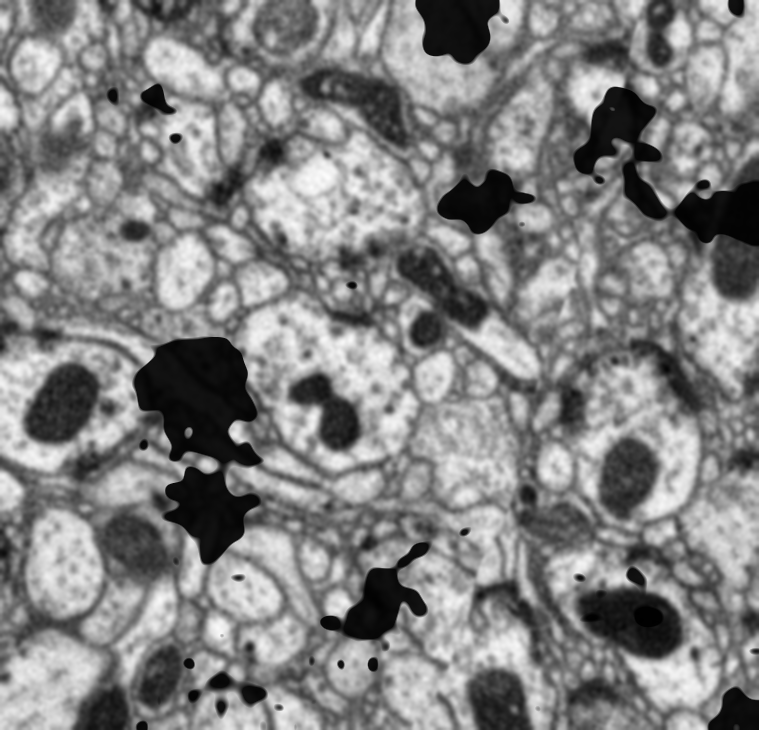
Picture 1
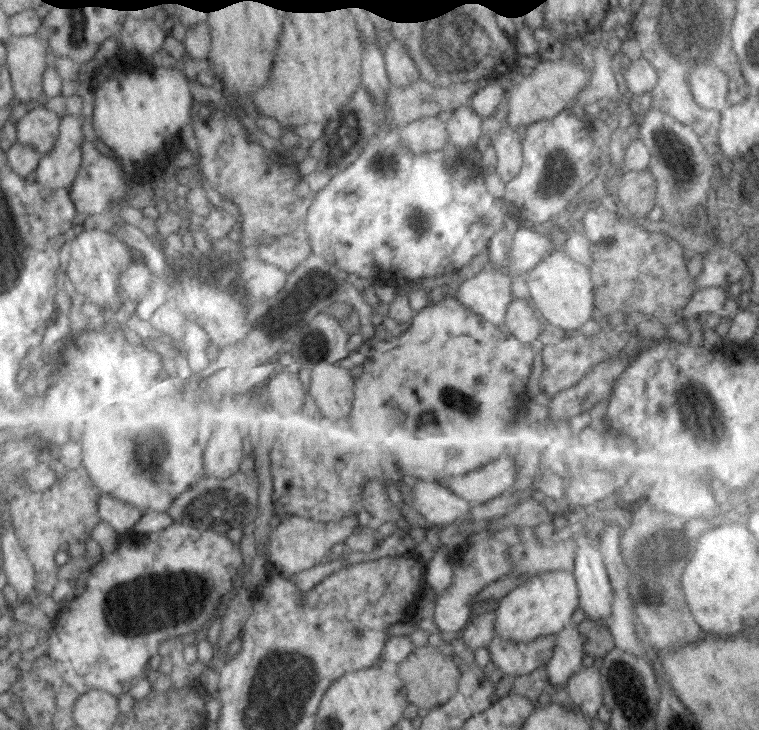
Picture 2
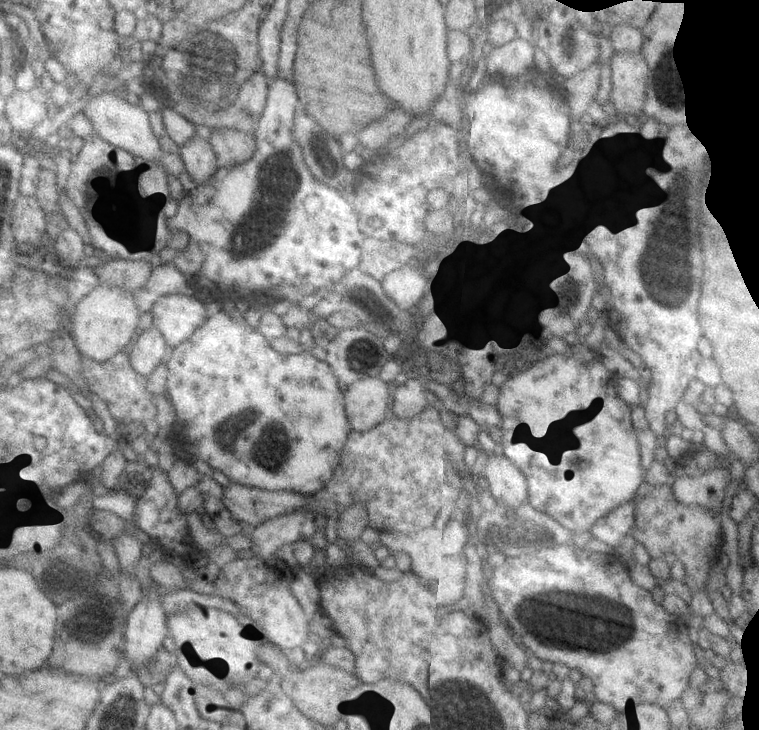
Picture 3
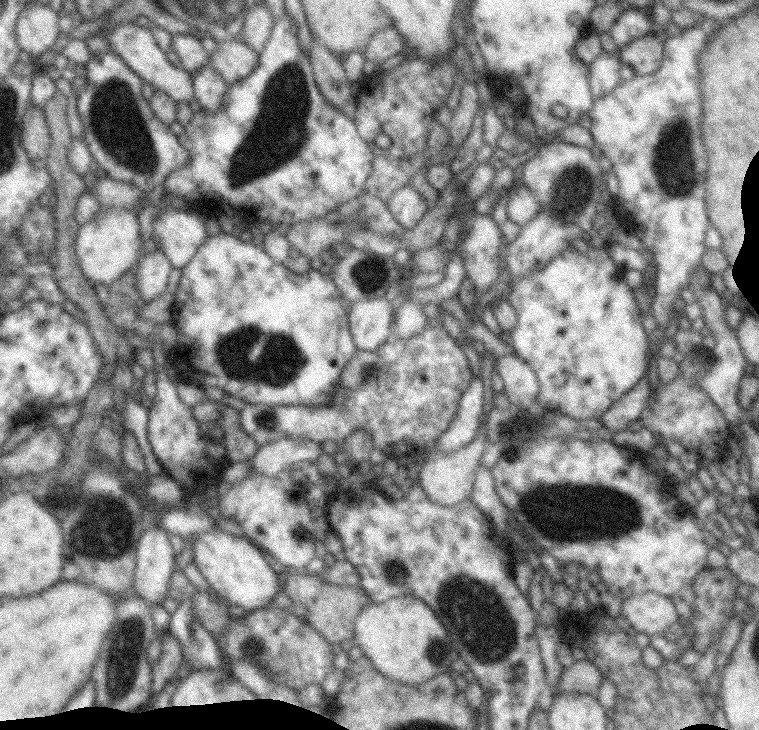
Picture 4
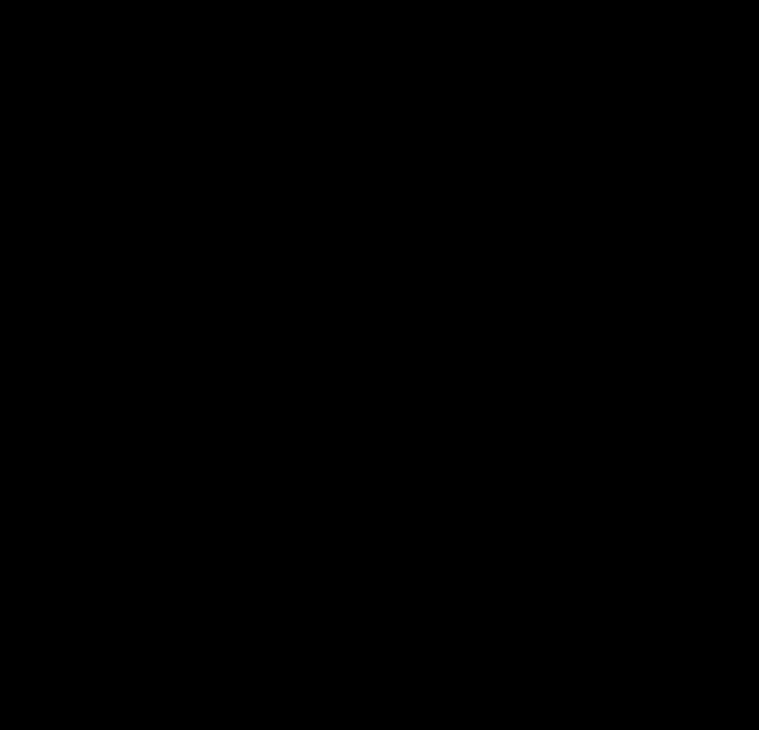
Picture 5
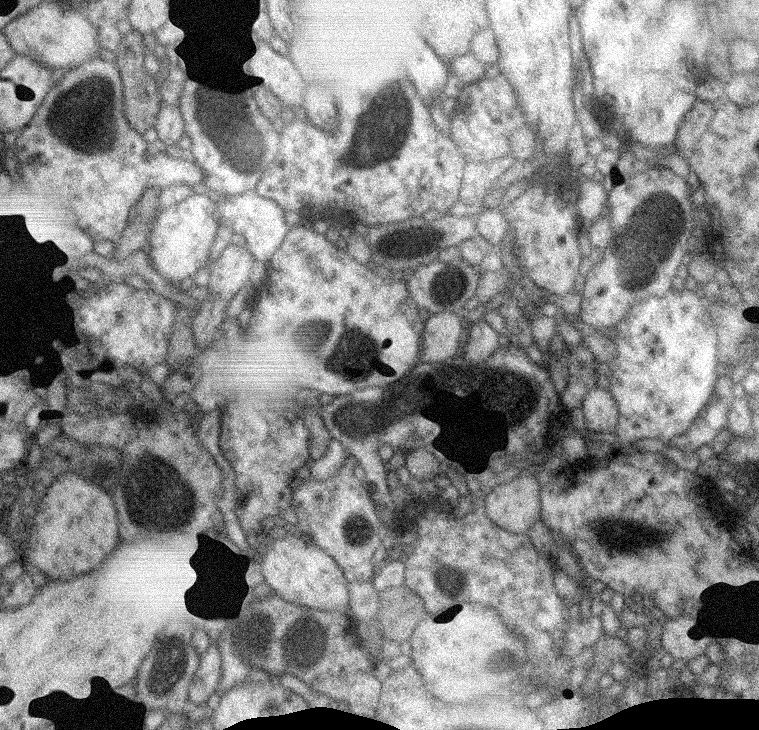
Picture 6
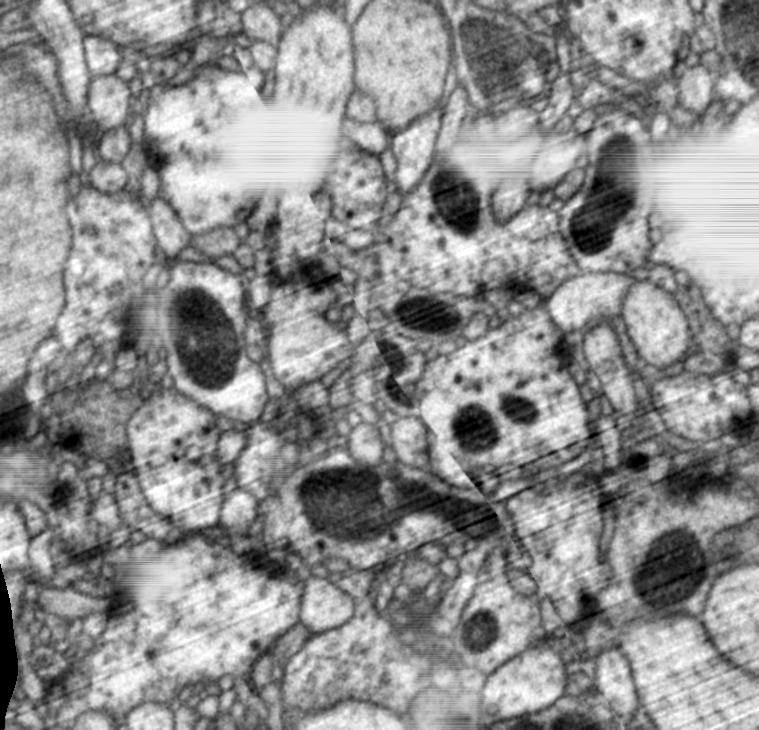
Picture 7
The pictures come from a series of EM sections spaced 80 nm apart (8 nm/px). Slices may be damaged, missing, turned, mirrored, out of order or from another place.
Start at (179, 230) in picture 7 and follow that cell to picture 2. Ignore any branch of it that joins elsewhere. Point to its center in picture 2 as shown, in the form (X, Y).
(57, 170)

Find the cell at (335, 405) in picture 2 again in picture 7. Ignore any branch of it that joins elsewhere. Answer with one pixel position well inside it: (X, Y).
(409, 437)

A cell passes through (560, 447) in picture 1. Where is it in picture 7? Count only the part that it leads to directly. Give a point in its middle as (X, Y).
(240, 509)

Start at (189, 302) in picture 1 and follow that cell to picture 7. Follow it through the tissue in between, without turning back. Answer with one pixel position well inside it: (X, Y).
(657, 326)

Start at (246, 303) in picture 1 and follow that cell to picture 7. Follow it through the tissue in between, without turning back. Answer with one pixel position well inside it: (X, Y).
(593, 295)

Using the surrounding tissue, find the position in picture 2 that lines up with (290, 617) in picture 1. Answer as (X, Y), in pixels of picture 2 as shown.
(496, 629)

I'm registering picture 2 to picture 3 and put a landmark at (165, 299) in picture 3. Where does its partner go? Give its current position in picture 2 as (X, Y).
(506, 277)

